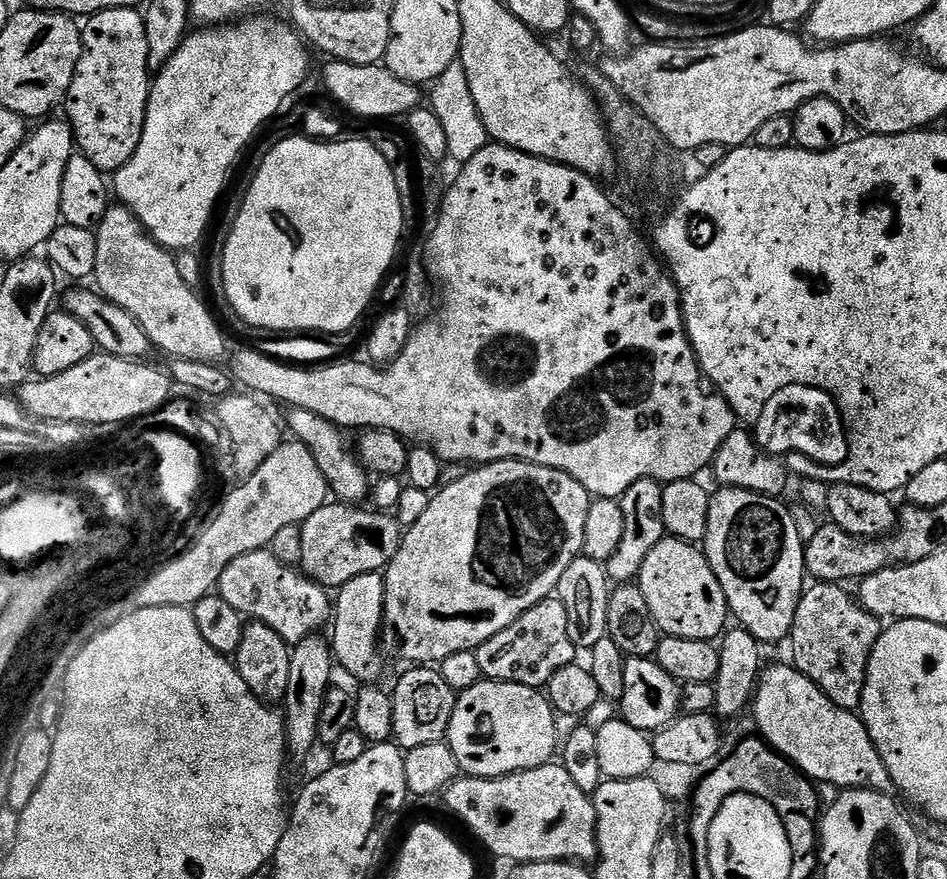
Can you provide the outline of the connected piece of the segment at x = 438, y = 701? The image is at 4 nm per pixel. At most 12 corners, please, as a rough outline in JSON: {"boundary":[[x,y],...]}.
{"boundary":[[432,666],[391,689],[401,749],[445,743],[457,693]]}

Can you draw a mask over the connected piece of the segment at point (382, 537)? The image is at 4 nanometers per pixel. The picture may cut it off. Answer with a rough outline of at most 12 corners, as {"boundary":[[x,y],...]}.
{"boundary":[[329,502],[299,525],[305,576],[329,590],[383,573],[395,515]]}

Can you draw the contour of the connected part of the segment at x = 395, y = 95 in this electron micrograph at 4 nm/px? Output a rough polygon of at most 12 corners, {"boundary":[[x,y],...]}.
{"boundary":[[383,63],[324,68],[324,88],[368,122],[407,117],[421,85]]}

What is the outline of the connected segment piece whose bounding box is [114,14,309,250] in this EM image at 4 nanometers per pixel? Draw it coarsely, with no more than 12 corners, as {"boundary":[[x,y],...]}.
{"boundary":[[291,23],[189,31],[119,203],[197,247],[240,151],[308,76]]}

